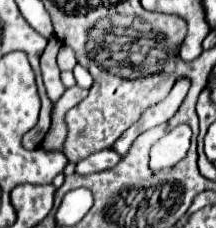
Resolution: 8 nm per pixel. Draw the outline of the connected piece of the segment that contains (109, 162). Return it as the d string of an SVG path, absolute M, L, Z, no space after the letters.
M105 149L98 153L89 155L87 159L79 161L77 167L75 167L75 173L79 175L91 175L91 173L99 173L103 169L111 169L121 160L121 156L118 155L112 149Z

